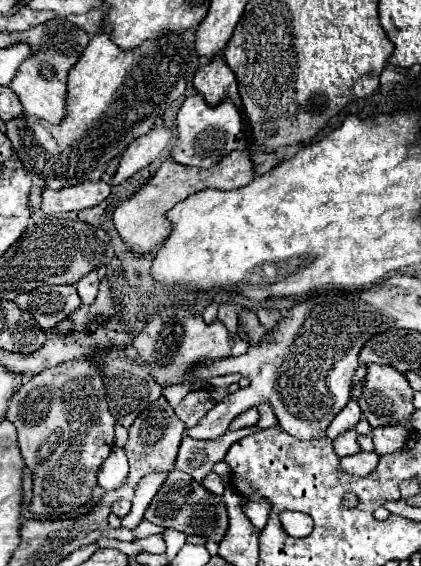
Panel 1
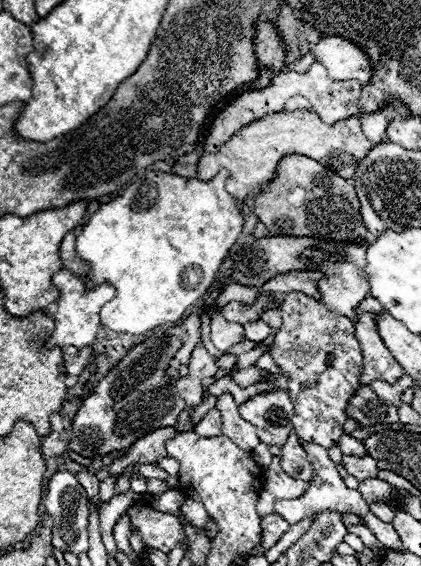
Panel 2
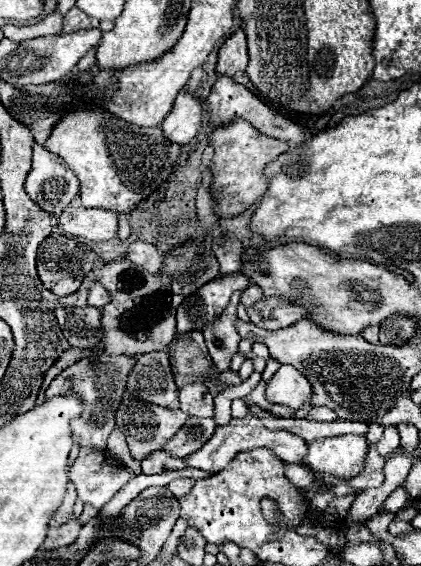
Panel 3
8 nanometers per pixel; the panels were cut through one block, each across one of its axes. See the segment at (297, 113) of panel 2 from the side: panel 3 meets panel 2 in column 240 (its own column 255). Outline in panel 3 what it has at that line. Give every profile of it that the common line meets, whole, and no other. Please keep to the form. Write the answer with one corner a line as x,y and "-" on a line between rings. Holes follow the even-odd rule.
236,118
216,128
210,140
214,146
214,158
210,168
214,172
212,190
216,196
216,214
222,218
230,218
244,212
250,204
254,204
266,194
268,180
264,178
264,168
288,150
288,142
260,134
256,128
252,128
252,124
244,122
242,118

